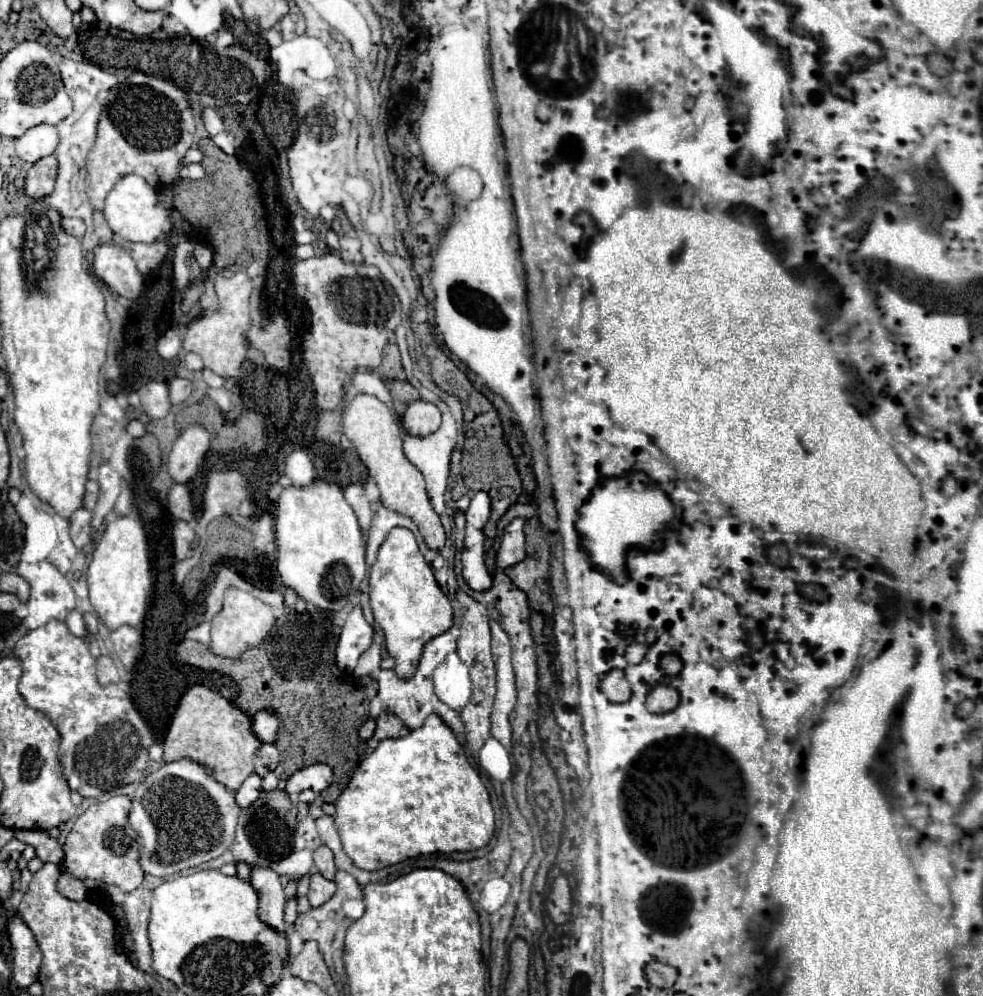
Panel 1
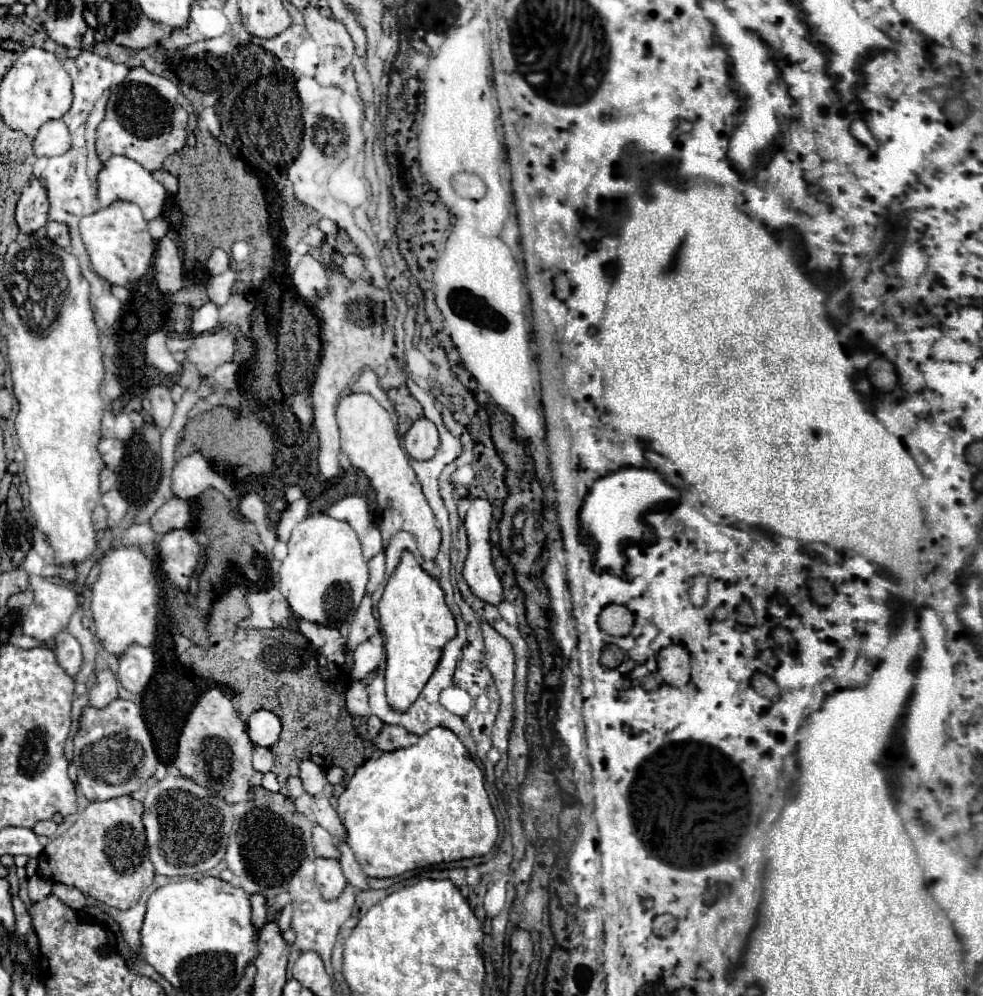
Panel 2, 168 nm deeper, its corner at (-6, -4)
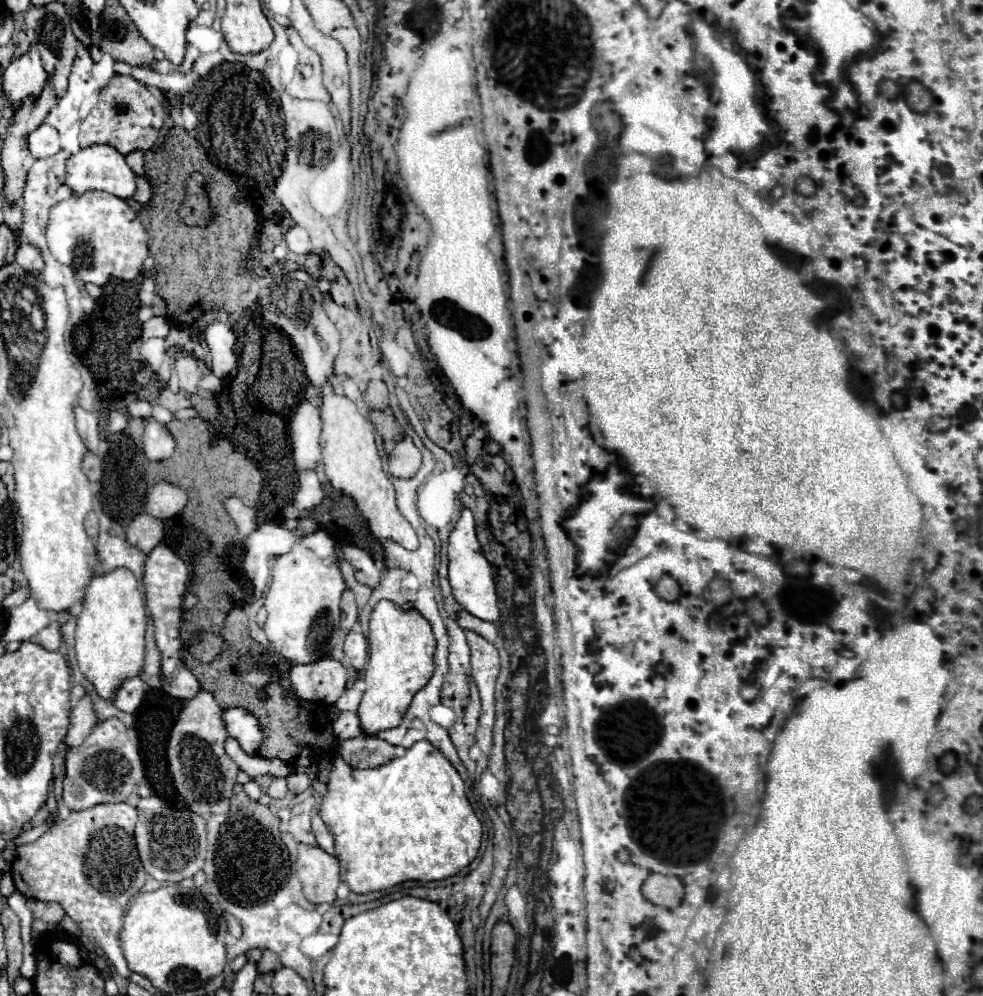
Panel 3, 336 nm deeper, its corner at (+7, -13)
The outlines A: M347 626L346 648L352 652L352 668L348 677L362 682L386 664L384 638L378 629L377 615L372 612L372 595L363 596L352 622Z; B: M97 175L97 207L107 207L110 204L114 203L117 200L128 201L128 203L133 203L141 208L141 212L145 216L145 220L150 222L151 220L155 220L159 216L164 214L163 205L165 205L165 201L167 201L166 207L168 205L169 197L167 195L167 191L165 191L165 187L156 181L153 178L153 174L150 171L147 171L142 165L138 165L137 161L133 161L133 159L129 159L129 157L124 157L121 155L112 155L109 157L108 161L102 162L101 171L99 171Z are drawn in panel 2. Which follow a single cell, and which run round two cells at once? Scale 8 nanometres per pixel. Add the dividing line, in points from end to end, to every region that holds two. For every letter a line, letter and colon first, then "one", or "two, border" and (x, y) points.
A: two, border (378, 632), (363, 640), (352, 652)
B: one

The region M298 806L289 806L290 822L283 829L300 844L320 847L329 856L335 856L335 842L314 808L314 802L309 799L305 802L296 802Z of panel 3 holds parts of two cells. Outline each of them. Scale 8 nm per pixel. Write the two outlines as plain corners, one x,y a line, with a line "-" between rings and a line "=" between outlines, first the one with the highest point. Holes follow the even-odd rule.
309,799
305,802
296,802
298,806
289,806
290,822
283,829
300,844
307,846
316,846
314,833
311,827
311,812
314,808
314,802
=
316,808
311,812
311,827
318,847
324,850
329,856
335,856
334,837
331,836
331,832
328,831
327,826
325,826

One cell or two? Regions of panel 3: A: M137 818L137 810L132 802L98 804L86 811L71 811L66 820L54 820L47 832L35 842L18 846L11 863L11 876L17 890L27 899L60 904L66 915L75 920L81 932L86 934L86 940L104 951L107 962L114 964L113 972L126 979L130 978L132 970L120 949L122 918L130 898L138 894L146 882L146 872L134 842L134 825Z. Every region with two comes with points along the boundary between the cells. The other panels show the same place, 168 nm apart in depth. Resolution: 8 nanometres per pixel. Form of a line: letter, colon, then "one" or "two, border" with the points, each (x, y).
A: one

